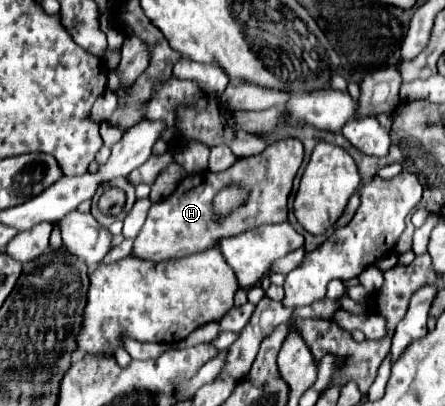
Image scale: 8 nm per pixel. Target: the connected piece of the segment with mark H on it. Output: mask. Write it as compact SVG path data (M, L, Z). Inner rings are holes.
M283 139L265 147L259 155L237 161L227 171L205 171L185 177L167 199L151 205L149 217L133 243L131 255L151 261L181 259L217 245L223 237L245 233L263 223L287 221L287 199L293 187L295 171L299 171L303 157L304 147L299 139ZM229 179L237 179L237 183L249 191L247 199L227 215L213 215L213 197L221 189L229 187Z

